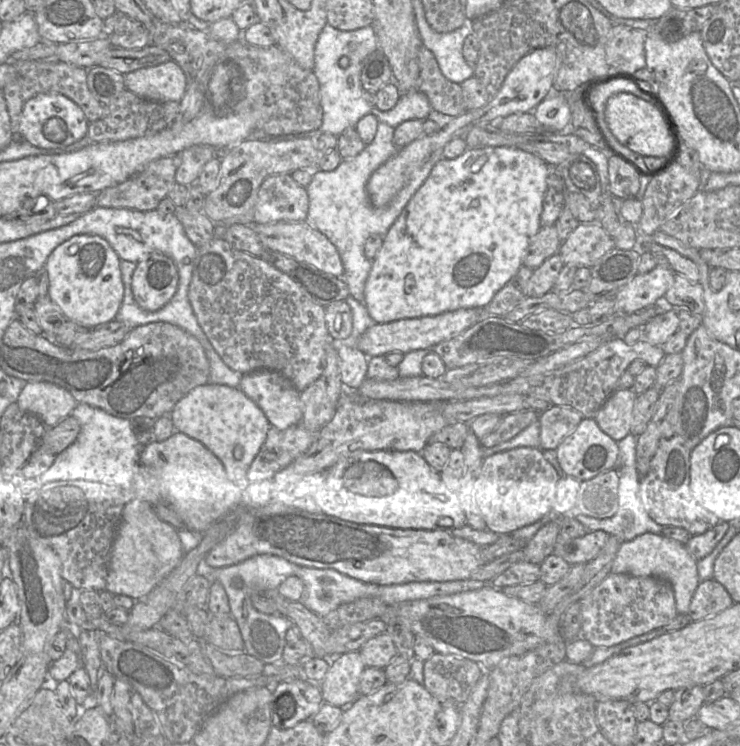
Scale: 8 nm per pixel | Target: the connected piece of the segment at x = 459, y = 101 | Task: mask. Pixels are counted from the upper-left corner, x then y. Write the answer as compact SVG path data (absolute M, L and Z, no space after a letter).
M421 44L419 55L419 88L424 93L433 110L449 116L459 116L466 112L460 84L448 80L441 72L433 53Z

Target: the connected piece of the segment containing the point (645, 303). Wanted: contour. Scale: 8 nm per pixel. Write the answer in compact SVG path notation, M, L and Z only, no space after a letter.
M662 266L645 274L637 274L613 294L617 310L633 313L661 303L662 297L673 285L676 274L670 267Z

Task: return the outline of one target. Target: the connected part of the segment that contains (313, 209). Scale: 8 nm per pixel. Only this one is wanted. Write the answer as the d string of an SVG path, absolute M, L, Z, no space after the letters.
M378 123L378 129L376 135L371 143L365 146L365 148L356 156L352 158L343 159L338 167L331 171L312 170L312 181L306 187L306 191L309 197L309 210L306 218L306 223L316 230L324 234L337 248L340 255L344 274L343 277L348 285L350 296L364 303L364 287L371 269L371 260L369 260L364 254L364 244L366 239L372 234L379 234L385 236L395 220L401 214L406 207L410 199L421 187L424 181L428 178L433 166L441 159L443 149L440 149L433 153L429 160L424 164L417 167L411 174L408 182L401 188L401 190L393 197L393 199L384 207L375 208L371 205L366 185L372 175L372 173L385 163L388 159L396 154L398 148L393 143L394 127L384 123Z

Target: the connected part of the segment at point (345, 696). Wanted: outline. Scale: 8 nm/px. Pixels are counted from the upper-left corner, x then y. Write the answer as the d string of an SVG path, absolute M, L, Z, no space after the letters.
M359 651L332 658L325 676L318 683L324 702L342 708L349 706L359 696L359 679L365 668Z

